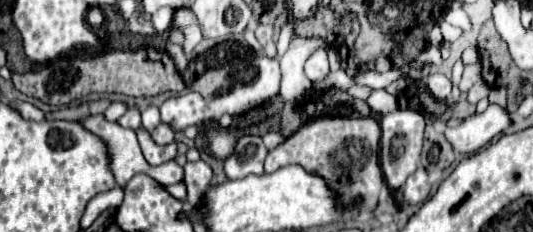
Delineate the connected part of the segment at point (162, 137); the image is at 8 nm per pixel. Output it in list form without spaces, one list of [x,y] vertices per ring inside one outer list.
[[[159,124],[153,132],[151,132],[151,136],[153,136],[153,140],[157,142],[157,144],[169,144],[169,142],[173,142],[175,140],[175,130],[169,126],[169,124]]]

